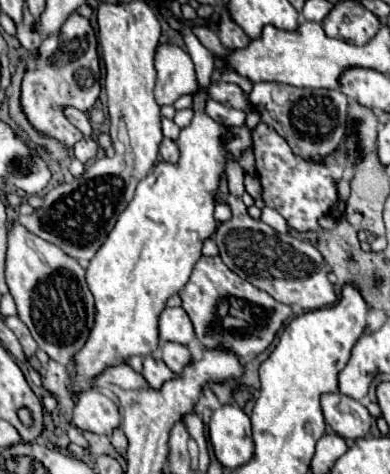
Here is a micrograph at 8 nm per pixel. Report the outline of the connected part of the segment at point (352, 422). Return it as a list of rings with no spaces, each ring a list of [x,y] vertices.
[[[325,393],[321,397],[321,407],[325,421],[337,435],[345,439],[359,439],[369,433],[373,419],[359,401],[341,393]]]

